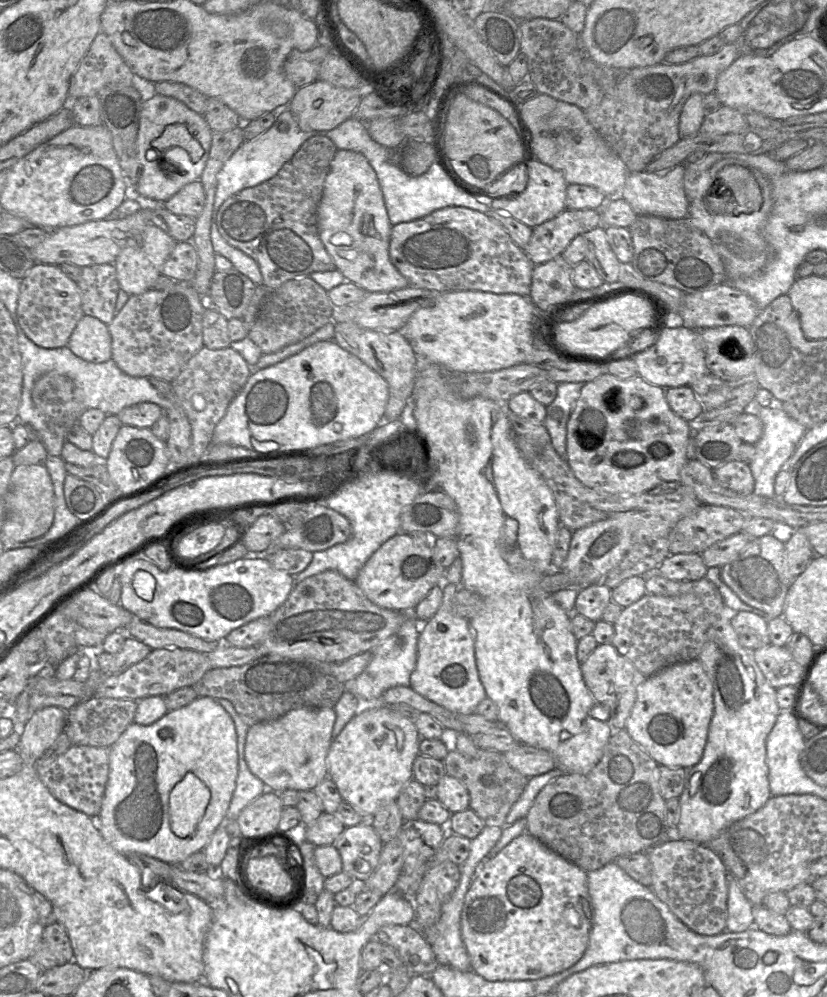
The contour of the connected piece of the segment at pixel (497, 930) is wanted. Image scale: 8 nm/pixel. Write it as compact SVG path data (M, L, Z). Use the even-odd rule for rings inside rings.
M525 832L514 838L497 855L481 865L464 899L461 911L461 935L470 957L471 970L484 979L489 981L535 980L562 972L581 959L588 946L592 917L593 911L588 890L587 872Z

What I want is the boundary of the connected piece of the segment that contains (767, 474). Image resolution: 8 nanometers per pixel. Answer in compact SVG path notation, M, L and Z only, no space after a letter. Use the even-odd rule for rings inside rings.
M755 398L745 407L744 412L758 416L763 423L763 434L754 444L755 455L749 465L754 478L754 493L765 497L776 497L774 492L776 475L786 466L786 462L798 446L807 428L791 418L780 405L763 407L755 401Z

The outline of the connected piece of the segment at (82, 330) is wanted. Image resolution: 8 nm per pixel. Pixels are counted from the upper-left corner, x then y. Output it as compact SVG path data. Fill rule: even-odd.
M83 315L66 345L77 357L103 363L111 359L111 336L108 326L97 318Z

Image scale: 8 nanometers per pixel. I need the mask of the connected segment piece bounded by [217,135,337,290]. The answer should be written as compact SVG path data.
M325 136L309 138L274 177L230 196L217 212L217 228L220 235L228 244L241 250L258 264L263 277L262 284L268 290L274 290L295 278L309 277L308 275L313 272L330 271L336 268L319 237L317 226L318 205L336 151L334 143Z

